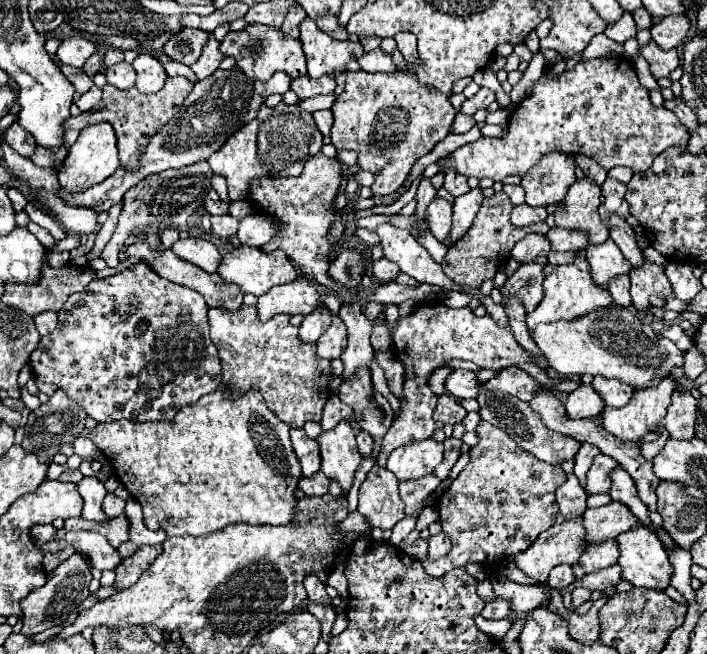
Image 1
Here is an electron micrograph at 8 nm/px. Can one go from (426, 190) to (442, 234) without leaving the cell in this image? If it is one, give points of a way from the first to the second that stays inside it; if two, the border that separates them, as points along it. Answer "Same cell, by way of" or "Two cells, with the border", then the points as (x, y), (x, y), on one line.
Two cells, with the border (421, 217), (423, 215), (426, 215), (426, 210), (428, 209), (428, 206), (432, 203), (432, 200), (434, 200), (434, 198), (436, 198), (437, 196)

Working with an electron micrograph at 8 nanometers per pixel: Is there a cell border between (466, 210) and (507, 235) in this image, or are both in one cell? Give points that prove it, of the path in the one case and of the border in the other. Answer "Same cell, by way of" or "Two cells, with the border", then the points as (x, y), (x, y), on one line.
Two cells, with the border (449, 249), (458, 240), (461, 240), (464, 234), (472, 227), (482, 200), (485, 198)

